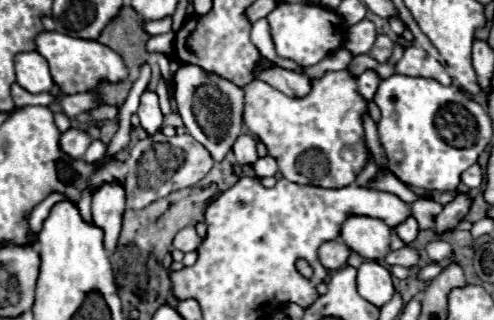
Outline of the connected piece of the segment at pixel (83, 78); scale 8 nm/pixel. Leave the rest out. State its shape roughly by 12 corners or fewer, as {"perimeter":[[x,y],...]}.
{"perimeter":[[44,30],[36,50],[62,94],[128,76],[96,40]]}

